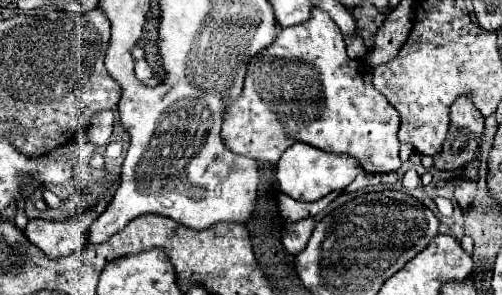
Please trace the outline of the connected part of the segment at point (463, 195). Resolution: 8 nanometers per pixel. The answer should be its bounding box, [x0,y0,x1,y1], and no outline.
[455,178,477,210]

